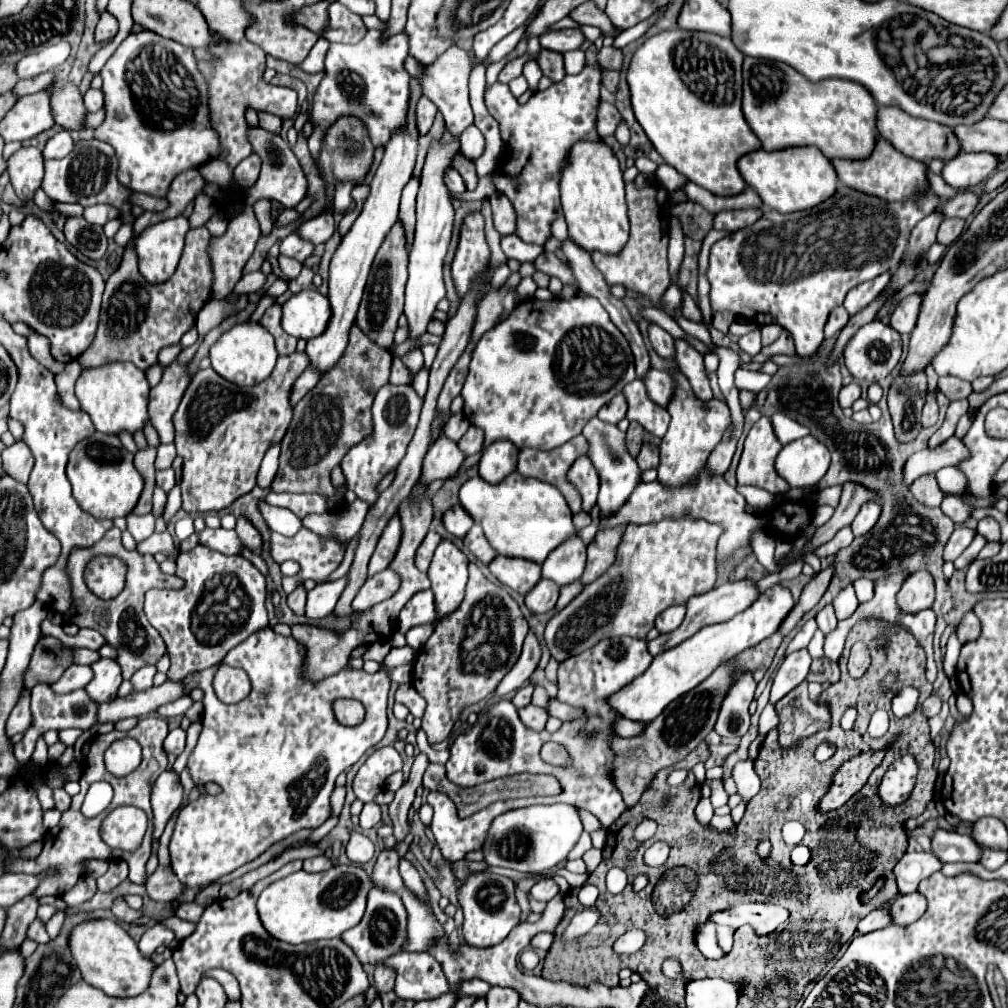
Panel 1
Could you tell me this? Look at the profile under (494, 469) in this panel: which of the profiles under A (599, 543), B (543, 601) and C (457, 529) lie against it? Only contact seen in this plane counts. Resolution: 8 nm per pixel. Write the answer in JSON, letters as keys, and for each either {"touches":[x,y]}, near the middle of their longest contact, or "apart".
{"A":"apart","B":"apart","C":"apart"}

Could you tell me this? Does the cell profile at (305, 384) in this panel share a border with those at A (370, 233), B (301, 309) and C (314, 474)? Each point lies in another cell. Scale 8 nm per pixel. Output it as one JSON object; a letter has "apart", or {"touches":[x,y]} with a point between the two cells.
{"A":{"touches":[314,369]},"B":"apart","C":{"touches":[306,393]}}

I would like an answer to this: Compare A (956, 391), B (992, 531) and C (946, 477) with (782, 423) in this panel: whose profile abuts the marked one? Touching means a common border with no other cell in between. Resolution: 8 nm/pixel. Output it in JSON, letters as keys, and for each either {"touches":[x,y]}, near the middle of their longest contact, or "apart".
{"A":"apart","B":"apart","C":"apart"}

